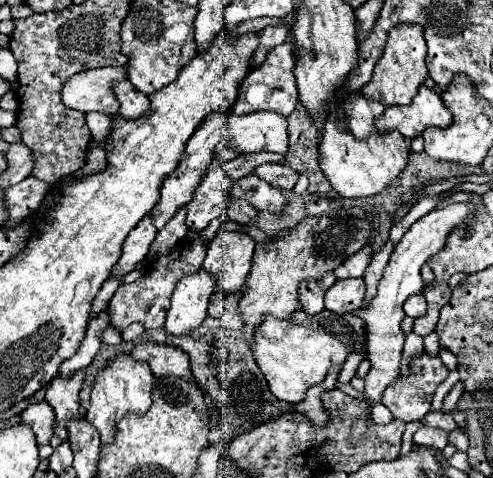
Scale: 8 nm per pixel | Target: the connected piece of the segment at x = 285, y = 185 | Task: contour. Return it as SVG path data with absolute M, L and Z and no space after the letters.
M264 163L254 169L254 175L258 175L262 181L266 181L278 189L284 189L284 191L292 189L298 179L298 173L282 163Z

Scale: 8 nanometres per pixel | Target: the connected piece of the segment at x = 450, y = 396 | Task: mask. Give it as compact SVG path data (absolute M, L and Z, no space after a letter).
M458 381L445 397L443 401L445 404L442 406L442 412L450 412L451 410L454 410L462 393L464 393L464 385L461 381Z

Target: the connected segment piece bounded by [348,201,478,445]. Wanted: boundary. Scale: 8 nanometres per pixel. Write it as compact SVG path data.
M472 201L468 203L452 203L444 209L432 209L430 213L426 213L422 219L418 219L402 237L402 241L396 245L396 249L392 251L390 255L390 261L384 269L384 275L378 283L378 293L376 297L368 303L368 307L364 307L362 311L358 311L356 315L364 321L366 325L366 335L368 335L368 361L372 363L364 383L364 403L366 403L366 411L364 415L360 415L354 423L352 423L352 429L350 429L350 435L348 435L348 441L352 445L356 445L358 441L366 439L368 433L370 433L370 425L372 425L372 405L374 403L380 403L380 397L384 393L384 389L388 385L392 385L392 381L396 381L400 377L400 357L402 357L402 347L404 347L404 333L400 329L400 323L402 319L406 317L404 309L402 309L402 303L414 295L414 293L420 293L424 289L424 283L420 279L420 269L422 265L432 257L436 255L448 235L452 233L454 227L458 227L460 223L468 221L468 217L472 217L476 213L476 205Z

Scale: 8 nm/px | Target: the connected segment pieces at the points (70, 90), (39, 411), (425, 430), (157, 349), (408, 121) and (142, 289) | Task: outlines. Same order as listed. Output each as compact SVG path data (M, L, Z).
M128 65L116 67L102 67L90 69L86 73L78 73L70 77L62 89L62 101L78 111L104 111L104 113L118 113L120 103L112 93L112 85L116 81L128 79L126 75Z
M46 401L36 403L36 405L28 405L22 411L22 423L32 427L38 445L50 443L50 439L54 435L54 413Z
M420 427L414 433L414 443L442 451L446 447L446 437L448 437L446 431L440 431L440 429L434 429L434 427Z
M140 343L134 347L132 357L136 361L144 361L150 365L154 377L182 377L184 381L192 381L188 355L176 347L156 345L156 343Z
M422 85L418 89L418 95L412 99L410 105L392 105L384 111L384 115L376 121L378 133L390 133L398 131L408 139L420 137L424 129L428 127L448 127L450 111L442 103L442 97L434 91Z
M190 231L188 239L174 247L168 255L164 255L154 262L152 267L146 270L141 278L120 287L112 301L110 301L110 323L112 327L122 333L128 325L132 323L142 323L146 331L152 329L162 329L164 327L164 319L166 319L166 311L170 305L170 297L172 297L172 289L176 287L176 281L180 281L180 277L186 277L186 273L196 273L204 261L204 255L208 251L208 243L200 237L200 231Z

